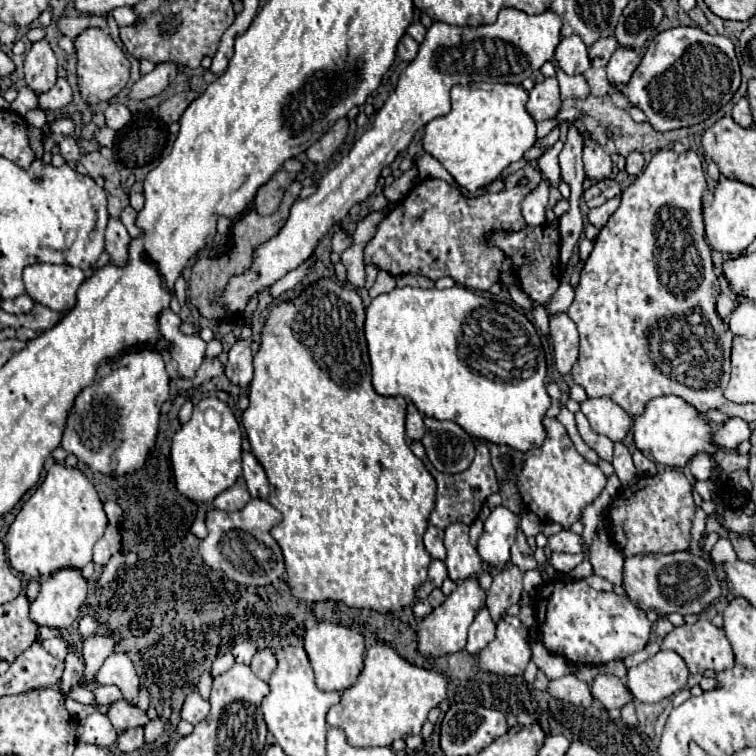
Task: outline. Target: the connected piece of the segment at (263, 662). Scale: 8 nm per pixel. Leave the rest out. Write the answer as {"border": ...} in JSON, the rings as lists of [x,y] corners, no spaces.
{"border":[[[260,648],[260,650],[254,654],[252,664],[250,664],[252,672],[254,672],[260,680],[264,680],[264,682],[270,680],[272,672],[276,670],[276,666],[278,666],[278,660],[276,660],[276,656],[274,656],[274,648]]]}

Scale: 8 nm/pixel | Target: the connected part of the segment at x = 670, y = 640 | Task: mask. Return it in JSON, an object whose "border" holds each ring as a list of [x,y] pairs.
{"border":[[[708,620],[674,628],[662,640],[660,650],[680,654],[692,674],[702,674],[704,670],[722,672],[734,666],[734,654],[724,630]]]}

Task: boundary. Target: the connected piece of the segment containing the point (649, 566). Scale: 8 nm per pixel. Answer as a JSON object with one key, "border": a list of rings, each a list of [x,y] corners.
{"border":[[[688,550],[672,554],[638,554],[626,558],[622,586],[632,604],[646,612],[654,610],[658,616],[668,616],[672,612],[682,616],[700,614],[720,596],[720,582],[716,580],[710,560],[702,560]]]}

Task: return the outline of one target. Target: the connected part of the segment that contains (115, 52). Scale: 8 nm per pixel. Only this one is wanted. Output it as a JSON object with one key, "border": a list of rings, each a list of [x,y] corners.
{"border":[[[86,28],[72,42],[76,48],[76,58],[78,58],[76,76],[78,76],[78,90],[82,100],[86,100],[88,104],[96,104],[96,102],[108,102],[110,98],[114,98],[128,82],[130,64],[126,54],[100,28]]]}

